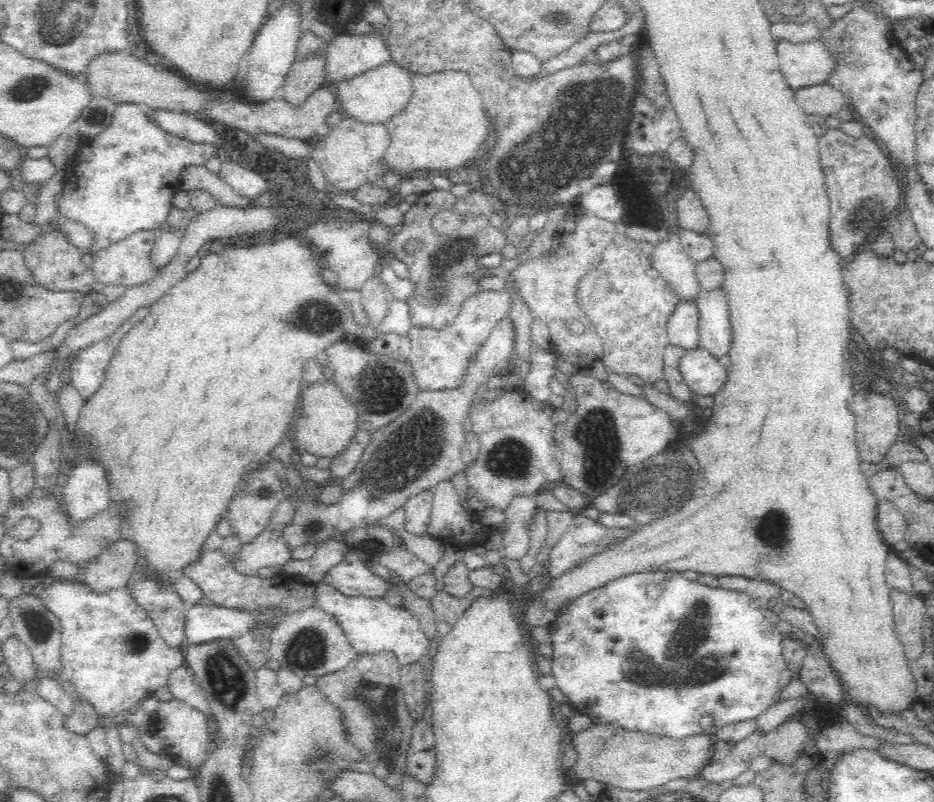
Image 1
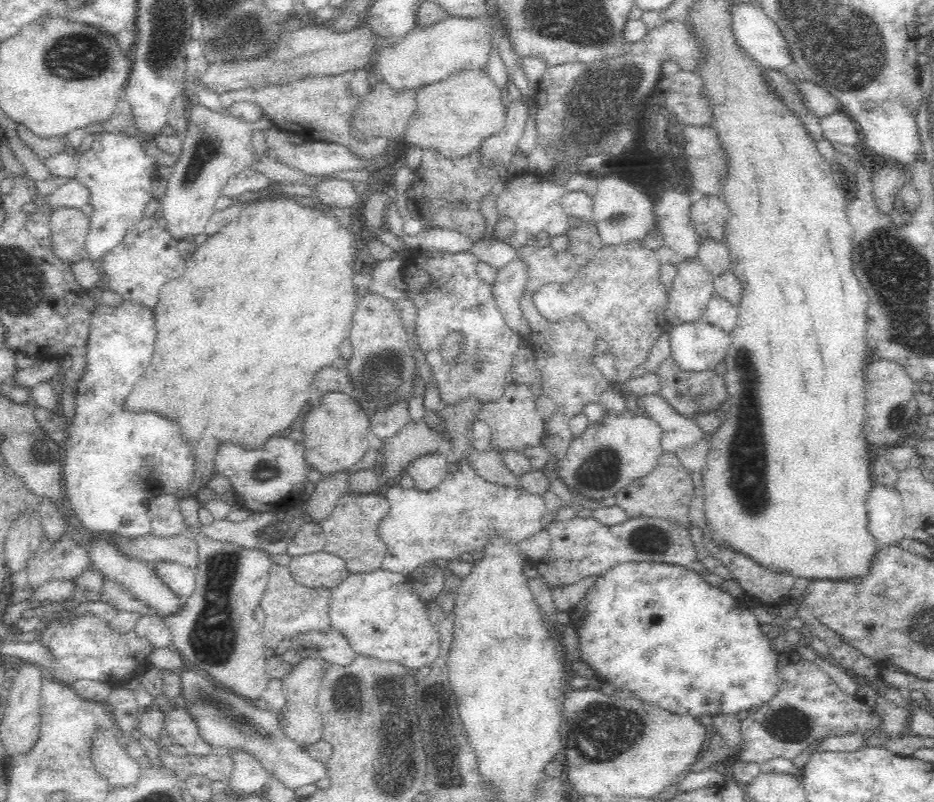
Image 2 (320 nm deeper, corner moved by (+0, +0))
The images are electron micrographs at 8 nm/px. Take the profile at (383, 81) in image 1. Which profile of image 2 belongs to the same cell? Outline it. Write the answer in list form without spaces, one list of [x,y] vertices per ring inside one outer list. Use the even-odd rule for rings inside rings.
[[[449,18],[436,26],[428,28],[414,28],[404,39],[396,43],[390,43],[379,47],[372,59],[369,80],[372,84],[386,85],[394,93],[402,93],[404,90],[420,88],[426,84],[436,84],[446,78],[446,74],[452,74],[460,68],[464,68],[468,62],[486,64],[488,60],[488,42],[490,32],[476,20],[466,18]]]

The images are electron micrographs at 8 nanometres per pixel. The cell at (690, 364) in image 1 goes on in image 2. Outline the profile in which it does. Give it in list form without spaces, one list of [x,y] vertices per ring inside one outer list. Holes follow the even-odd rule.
[[[707,322],[683,324],[669,330],[672,358],[686,372],[713,371],[726,358],[731,336]]]

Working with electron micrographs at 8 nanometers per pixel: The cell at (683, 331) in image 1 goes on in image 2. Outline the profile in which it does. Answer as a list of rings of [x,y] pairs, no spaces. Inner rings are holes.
[[[677,265],[665,308],[670,328],[704,322],[706,306],[714,292],[713,277],[702,265]]]

